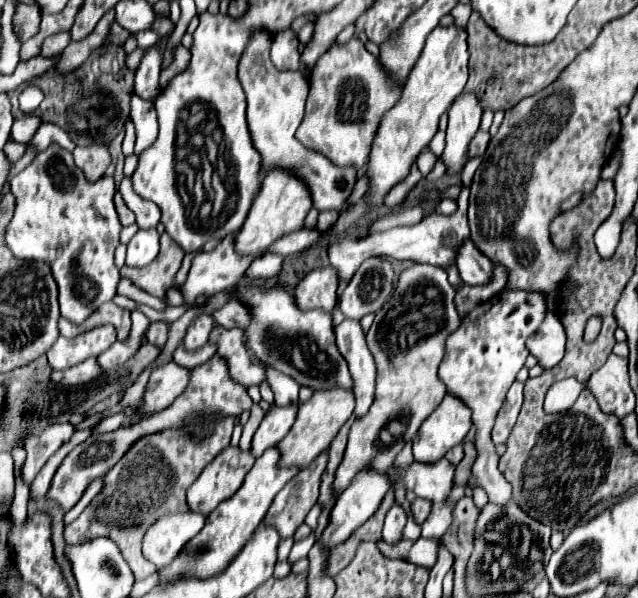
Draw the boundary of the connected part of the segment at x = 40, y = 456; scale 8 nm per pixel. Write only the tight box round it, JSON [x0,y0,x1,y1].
[20,422,76,484]

